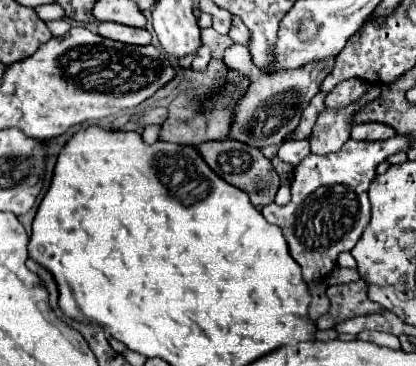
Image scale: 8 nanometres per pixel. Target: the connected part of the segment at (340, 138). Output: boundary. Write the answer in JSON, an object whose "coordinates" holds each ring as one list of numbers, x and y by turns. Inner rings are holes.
{"coordinates":[[380,85,368,87,364,97,356,105,350,105,350,107,338,109,338,111,332,111,332,109,320,111,320,115,316,119,316,125,312,129,312,135,310,135,312,153,324,155,324,153,340,151,342,145,350,139,348,119,352,117,352,111,358,111,364,103,376,99,376,95,380,95]]}

